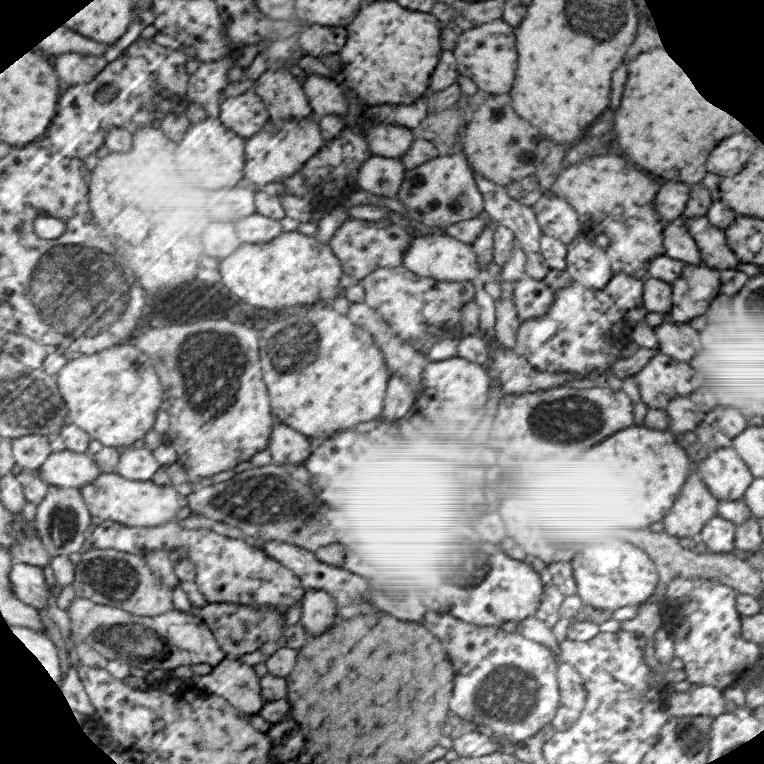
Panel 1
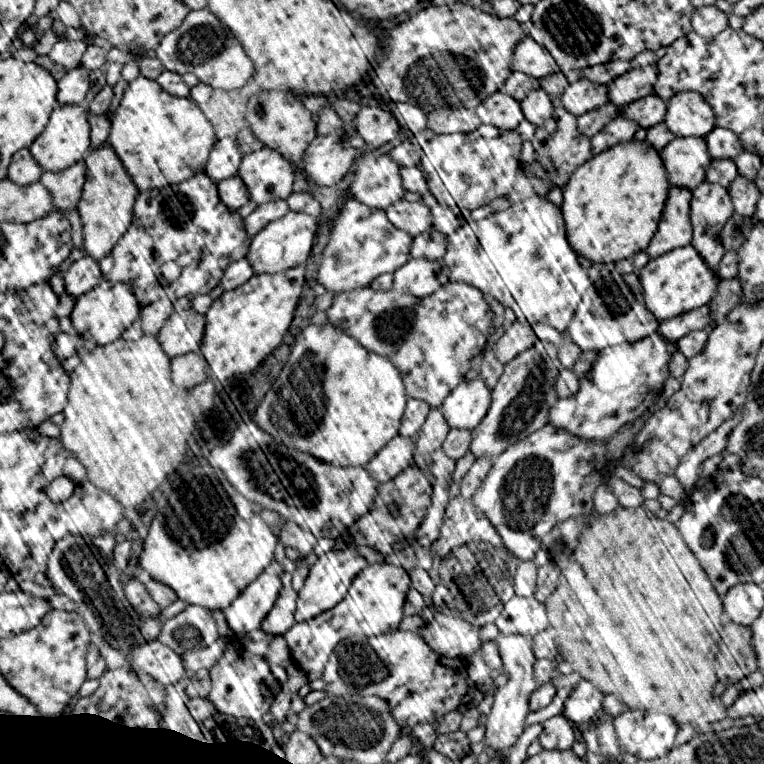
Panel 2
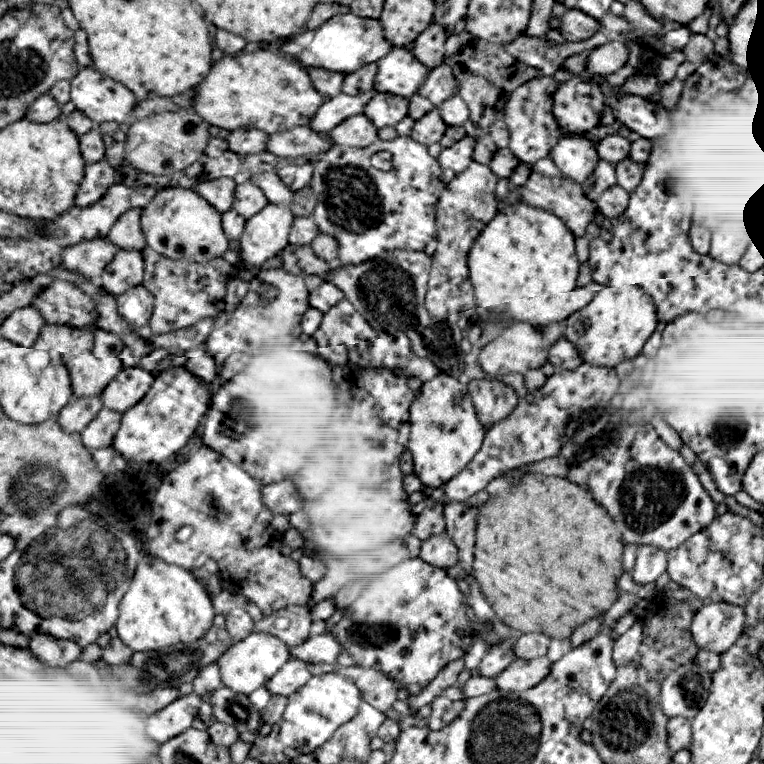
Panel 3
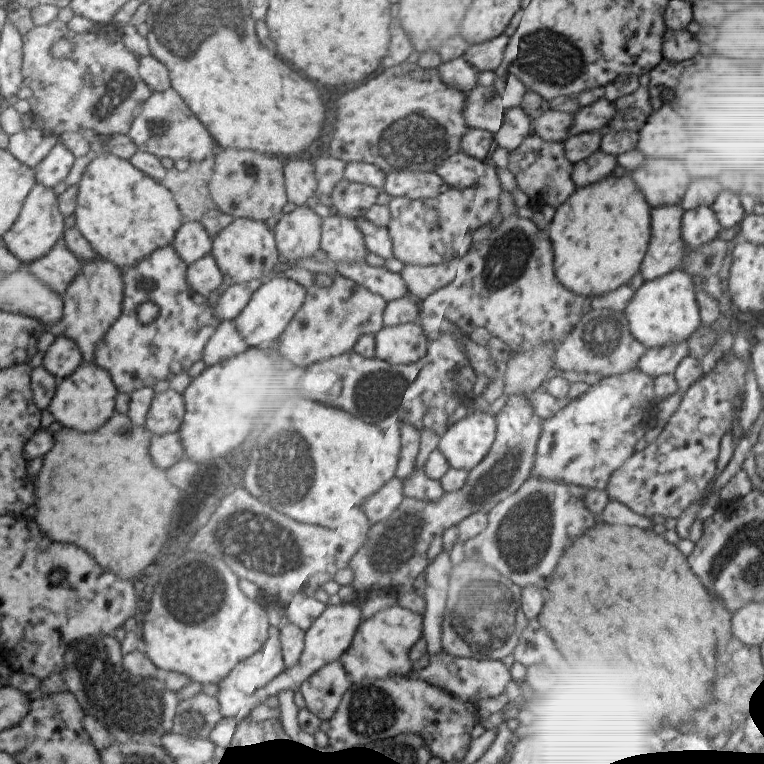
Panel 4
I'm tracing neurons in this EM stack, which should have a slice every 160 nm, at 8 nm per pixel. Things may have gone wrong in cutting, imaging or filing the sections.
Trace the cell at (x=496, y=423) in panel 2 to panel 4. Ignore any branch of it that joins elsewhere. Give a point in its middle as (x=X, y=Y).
(x=394, y=556)

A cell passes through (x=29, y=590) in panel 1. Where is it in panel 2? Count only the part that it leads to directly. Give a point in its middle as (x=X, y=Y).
(x=301, y=753)

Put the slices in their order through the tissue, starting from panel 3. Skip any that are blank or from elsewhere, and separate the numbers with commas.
3, 1, 4, 2

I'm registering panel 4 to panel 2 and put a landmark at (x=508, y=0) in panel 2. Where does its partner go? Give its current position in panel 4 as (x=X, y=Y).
(x=476, y=61)

